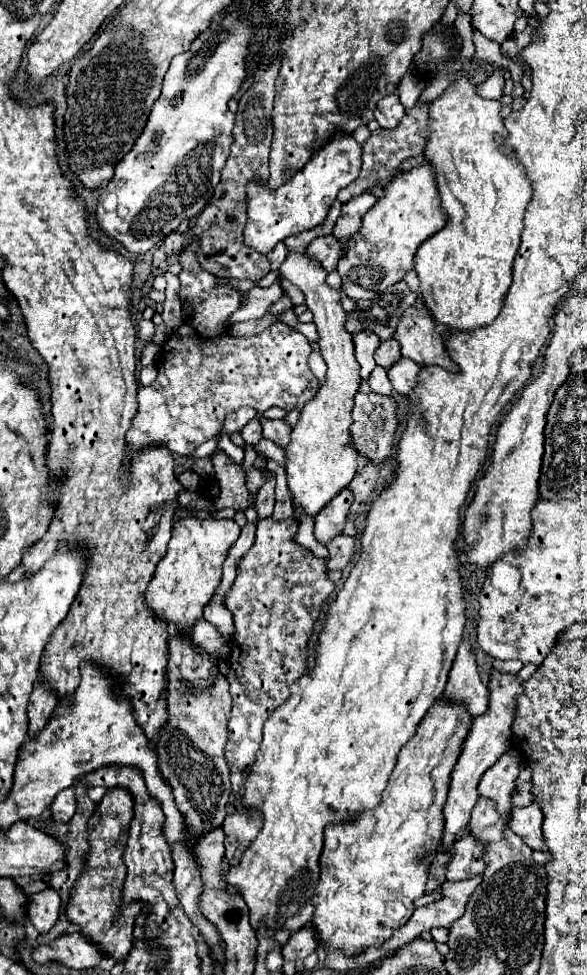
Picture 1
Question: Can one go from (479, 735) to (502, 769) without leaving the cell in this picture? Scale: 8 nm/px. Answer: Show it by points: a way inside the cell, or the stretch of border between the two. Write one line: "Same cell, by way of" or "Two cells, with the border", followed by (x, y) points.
Two cells, with the border (481, 796), (478, 793), (477, 786), (482, 775), (502, 755), (507, 754)

